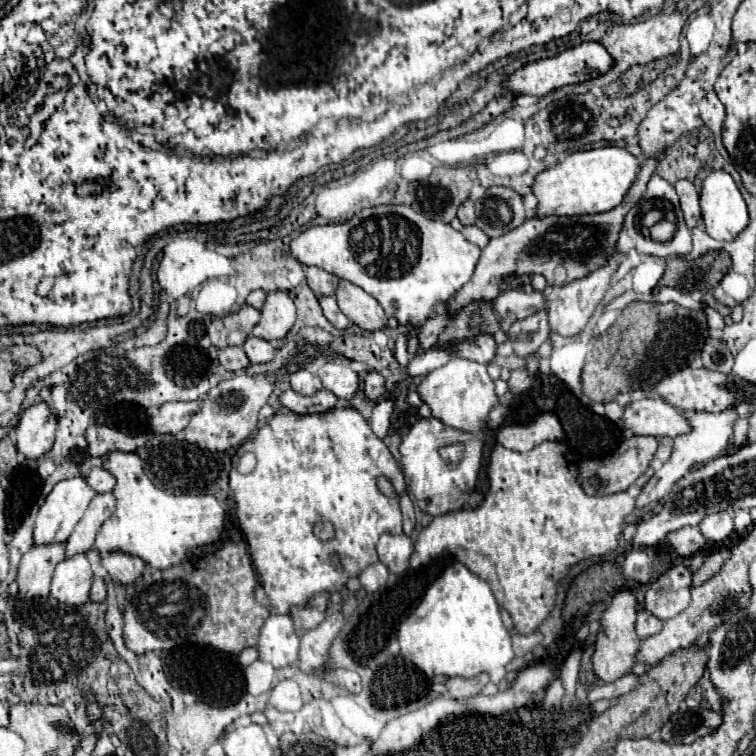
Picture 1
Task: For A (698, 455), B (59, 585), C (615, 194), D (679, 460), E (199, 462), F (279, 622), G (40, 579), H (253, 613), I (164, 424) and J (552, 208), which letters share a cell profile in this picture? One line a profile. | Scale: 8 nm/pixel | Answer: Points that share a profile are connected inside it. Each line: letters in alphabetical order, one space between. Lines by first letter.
A D
B
C J
E
F
G
H
I

